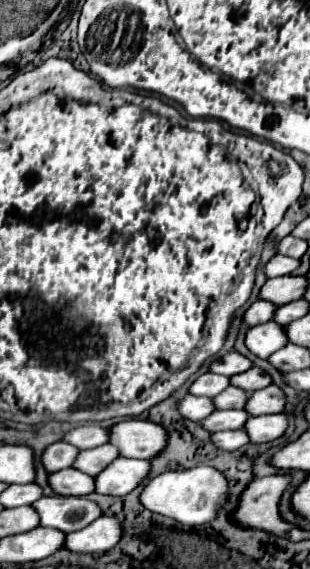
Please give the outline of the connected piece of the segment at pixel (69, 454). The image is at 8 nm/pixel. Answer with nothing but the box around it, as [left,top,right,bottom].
[40,441,78,473]

